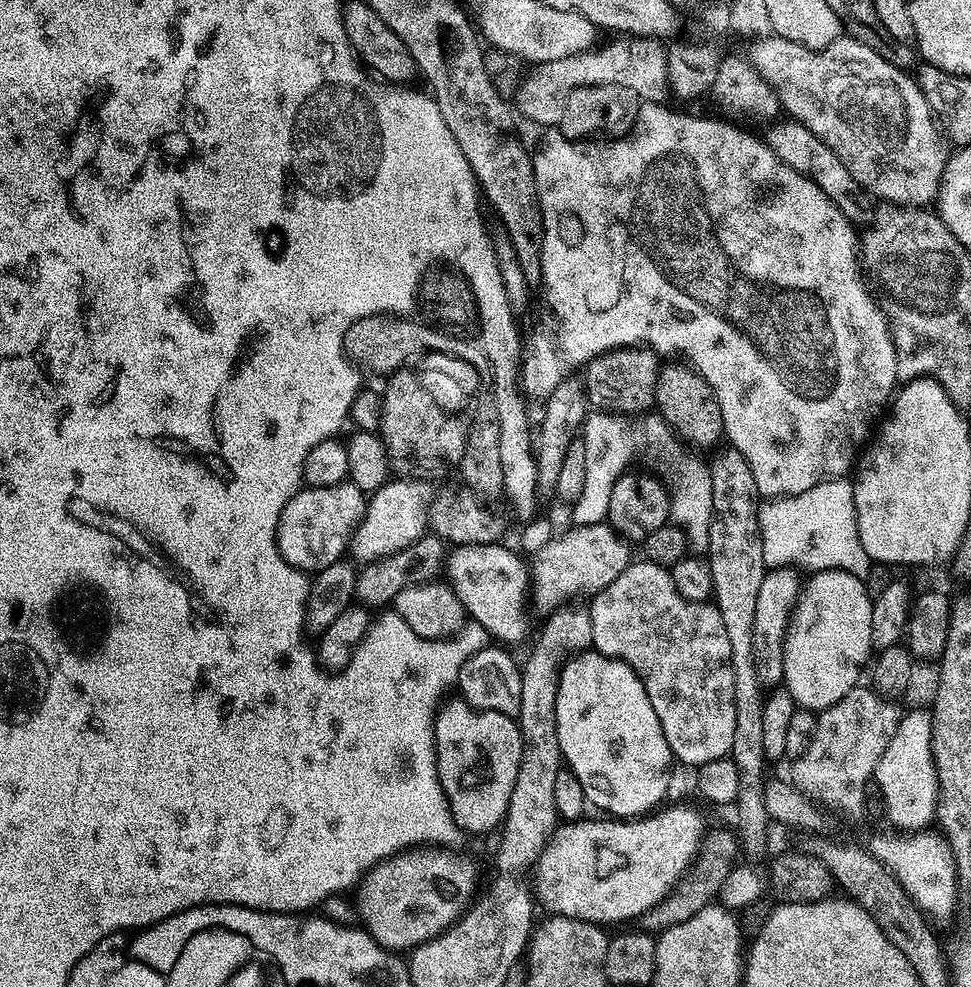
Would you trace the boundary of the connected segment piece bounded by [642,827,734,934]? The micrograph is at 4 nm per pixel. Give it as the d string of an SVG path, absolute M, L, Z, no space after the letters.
M709 827L704 833L704 841L700 843L700 851L696 854L696 859L692 861L691 868L685 872L683 878L673 887L666 898L658 906L654 906L645 912L642 917L643 931L659 934L667 930L670 926L678 926L678 922L686 922L686 918L694 918L698 910L702 910L706 905L713 903L719 897L722 890L722 882L726 882L726 874L734 866L732 860L732 842L734 836L724 828Z

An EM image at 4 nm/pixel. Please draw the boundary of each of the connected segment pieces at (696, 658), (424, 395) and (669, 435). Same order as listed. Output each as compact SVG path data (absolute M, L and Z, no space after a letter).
M643 558L629 564L610 586L595 593L591 600L588 613L592 648L604 656L626 662L626 666L638 674L642 686L646 686L650 706L654 706L654 714L658 714L658 722L662 722L662 734L666 734L673 757L679 763L681 760L684 764L699 766L728 756L734 737L734 679L729 639L715 603L690 602L682 598L678 586L674 586L671 571Z
M401 366L396 369L387 377L388 385L382 388L382 395L384 401L382 402L382 422L380 423L380 431L378 433L381 440L383 440L386 446L386 454L388 455L388 462L391 471L396 474L407 474L413 480L427 480L429 482L435 481L435 476L444 476L448 471L455 469L460 463L462 454L466 450L466 438L468 437L468 424L465 421L460 421L458 417L451 416L449 409L445 407L443 403L437 397L433 396L431 387L423 379L419 380L414 373L411 372L411 367Z
M591 411L588 419L580 429L580 437L584 444L585 477L582 490L571 503L571 523L580 525L596 525L603 523L610 506L610 495L614 483L621 474L629 469L632 458L637 455L652 458L650 470L667 486L671 498L671 506L676 505L676 488L680 488L680 480L684 476L700 476L700 484L708 488L708 512L704 512L704 550L709 546L710 522L713 518L713 478L709 463L705 462L693 451L685 448L683 441L676 435L668 423L657 412L641 413L632 419L620 417L611 412Z

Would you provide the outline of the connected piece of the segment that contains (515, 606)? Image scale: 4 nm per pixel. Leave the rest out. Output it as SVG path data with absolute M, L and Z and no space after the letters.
M497 542L453 547L446 556L446 580L458 594L465 613L496 639L493 641L512 646L508 644L520 644L528 636L530 568L519 551L511 552L502 545Z

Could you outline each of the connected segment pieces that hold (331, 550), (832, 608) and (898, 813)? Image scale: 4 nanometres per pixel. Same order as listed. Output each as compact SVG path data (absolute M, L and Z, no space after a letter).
M349 479L334 486L301 487L300 491L294 494L294 498L290 498L290 502L286 502L286 506L278 518L276 541L282 558L286 558L286 562L291 568L296 568L305 574L315 574L326 570L326 566L330 566L330 562L338 562L349 551L352 536L358 530L366 509L368 509L366 494L362 490L358 490L358 486Z
M822 570L813 572L807 577L800 592L800 601L796 603L796 609L792 611L792 621L788 623L788 633L784 639L782 684L790 690L790 694L799 707L819 714L824 709L834 706L834 702L846 698L849 690L861 683L860 671L863 668L865 671L874 652L870 638L873 597L870 592L868 596L868 588L864 583L861 577L846 574L842 570Z
M923 707L908 711L901 715L898 730L894 730L894 738L890 738L890 746L886 746L882 758L878 758L874 782L884 796L887 823L899 830L924 830L935 821L936 803L940 800L932 757L932 714Z

